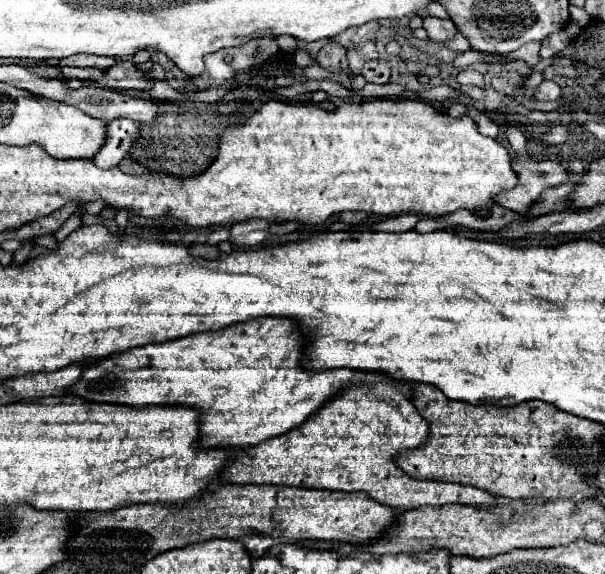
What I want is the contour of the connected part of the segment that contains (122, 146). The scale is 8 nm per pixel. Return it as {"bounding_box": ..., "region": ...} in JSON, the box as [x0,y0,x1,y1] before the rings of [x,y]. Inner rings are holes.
{"bounding_box":[92,119,140,169],"region":[[[128,119],[110,121],[104,149],[100,149],[100,153],[92,161],[100,169],[116,167],[124,159],[128,149],[134,145],[134,141],[138,139],[138,133],[140,133],[140,125],[136,125],[134,121]]]}

